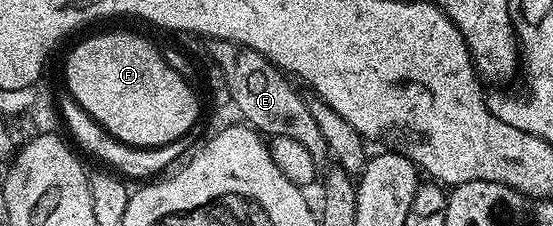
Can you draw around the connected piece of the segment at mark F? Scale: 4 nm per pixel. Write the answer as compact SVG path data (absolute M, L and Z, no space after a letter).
M97 33L94 37L89 37L86 41L81 41L69 53L69 58L65 61L65 86L64 88L79 103L79 107L83 107L83 111L87 111L87 115L91 115L109 134L115 139L119 139L128 145L137 145L141 149L147 147L155 147L156 145L166 145L172 141L177 141L180 137L186 136L190 131L189 128L197 121L197 116L201 113L201 105L197 102L197 93L193 90L194 86L190 82L183 79L183 75L179 75L179 71L175 71L167 63L164 52L159 48L156 49L151 42L145 37L140 37L137 33Z

